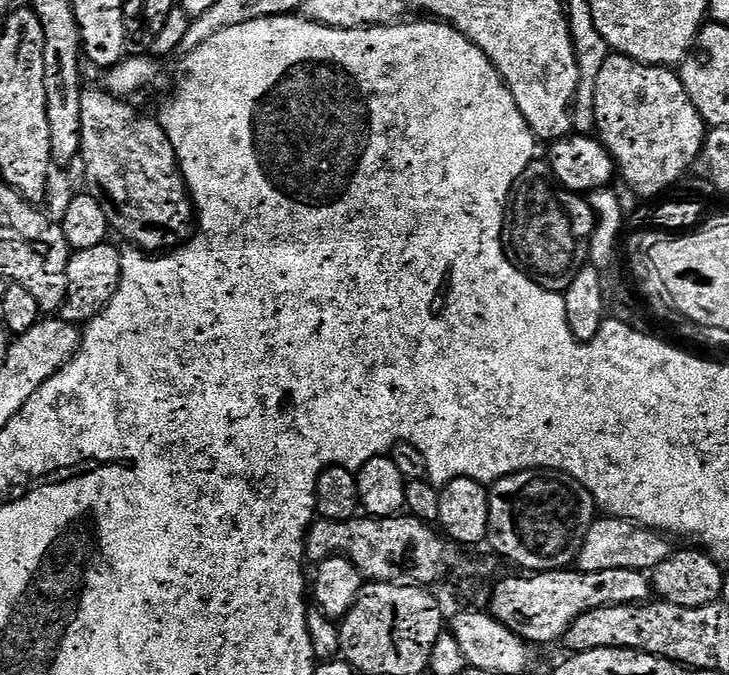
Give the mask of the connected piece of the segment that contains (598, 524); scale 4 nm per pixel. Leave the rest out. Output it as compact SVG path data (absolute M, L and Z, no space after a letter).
M600 516L588 531L586 542L580 551L578 568L584 573L633 569L635 572L648 574L662 562L666 562L666 558L673 552L674 544L668 540L671 539L655 528L645 528L643 524L635 524L631 520Z

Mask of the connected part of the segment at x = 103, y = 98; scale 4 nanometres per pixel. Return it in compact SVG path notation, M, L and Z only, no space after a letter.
M92 86L85 87L82 94L82 146L80 147L79 159L82 161L82 164L84 160L84 172L88 175L89 182L97 184L101 188L99 191L102 193L103 199L107 201L106 207L108 209L109 225L115 231L117 228L128 239L128 242L131 242L135 247L149 254L160 254L165 250L179 248L185 240L192 239L194 235L194 209L188 194L188 187L184 181L184 175L180 172L180 163L176 157L176 151L166 134L166 130L160 125L159 119L143 120L128 104L131 103L127 99L114 95L114 93L108 91L103 86L97 86L97 88L92 88Z

